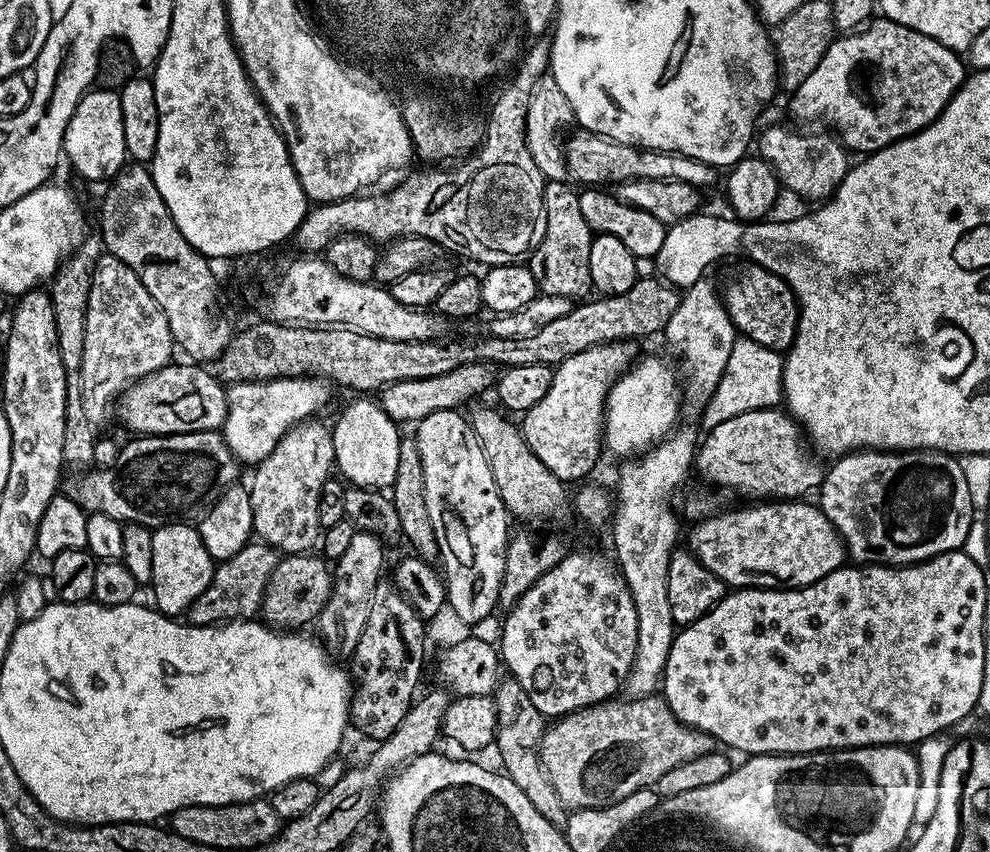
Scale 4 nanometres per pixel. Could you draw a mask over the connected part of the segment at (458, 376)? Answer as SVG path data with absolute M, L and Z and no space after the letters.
M482 362L463 364L458 366L458 370L450 370L450 374L438 374L438 378L418 378L406 382L394 382L379 393L378 403L391 420L419 422L422 418L426 418L426 414L434 414L434 410L459 409L464 406L460 404L482 395L487 388L489 391L497 379L498 368L495 364L483 364Z

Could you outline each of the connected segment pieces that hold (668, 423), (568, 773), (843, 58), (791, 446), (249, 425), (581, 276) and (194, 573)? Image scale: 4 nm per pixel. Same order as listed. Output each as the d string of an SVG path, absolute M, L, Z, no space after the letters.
M660 356L637 359L608 391L603 447L616 456L624 456L620 458L639 457L677 427L679 416L682 416L682 384L677 369L675 372Z
M663 695L620 699L570 712L544 733L540 761L568 810L614 806L634 790L656 785L666 770L713 751L712 736L679 720Z
M879 19L841 35L844 36L841 40L840 37L833 39L818 66L814 66L811 74L791 93L792 101L788 104L793 118L804 123L801 125L816 126L819 120L825 120L827 127L852 154L871 154L921 132L944 113L944 107L966 79L965 61L952 49L942 46L942 42L893 20Z
M779 407L747 410L744 414L737 414L734 418L714 426L704 437L699 441L696 449L694 468L697 473L700 471L700 476L706 483L713 484L713 486L708 485L713 489L729 488L740 496L753 496L751 499L756 502L763 501L765 498L772 502L779 502L807 497L807 492L815 493L824 481L825 465L822 466L815 460L817 457L806 443L800 425L787 411Z
M307 374L276 380L248 381L227 387L227 416L222 435L239 463L256 466L266 459L277 442L291 427L313 417L330 400L334 391L327 379Z
M563 179L548 180L545 183L546 234L542 242L533 247L530 267L537 289L543 295L576 302L593 291L590 282L590 246L594 233L586 218L582 218L580 192L572 189L571 183L566 183Z
M163 524L153 531L154 566L150 591L156 595L154 607L163 616L179 617L187 613L190 602L210 586L214 561L202 545L200 531L191 524Z

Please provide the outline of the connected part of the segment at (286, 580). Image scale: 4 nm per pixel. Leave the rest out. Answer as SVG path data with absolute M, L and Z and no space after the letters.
M311 551L285 555L274 566L270 582L266 582L264 600L260 604L263 623L277 630L300 630L303 624L311 620L313 623L330 598L333 579L333 569L323 555Z

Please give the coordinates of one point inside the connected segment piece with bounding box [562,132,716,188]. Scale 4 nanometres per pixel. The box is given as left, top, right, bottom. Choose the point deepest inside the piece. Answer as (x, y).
(590, 159)

